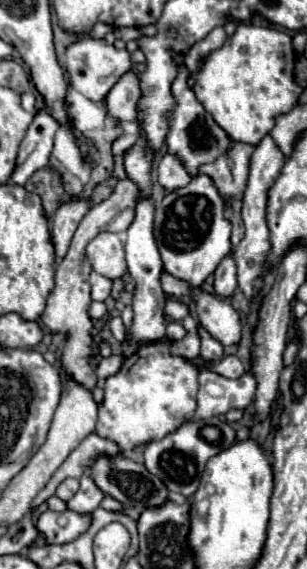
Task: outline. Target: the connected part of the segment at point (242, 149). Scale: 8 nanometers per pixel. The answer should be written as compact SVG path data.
M234 143L224 155L220 155L214 163L200 165L198 173L206 175L214 181L218 193L222 195L226 209L224 215L232 223L232 245L242 239L242 197L248 185L250 175L250 159L254 153L254 145L248 143Z

